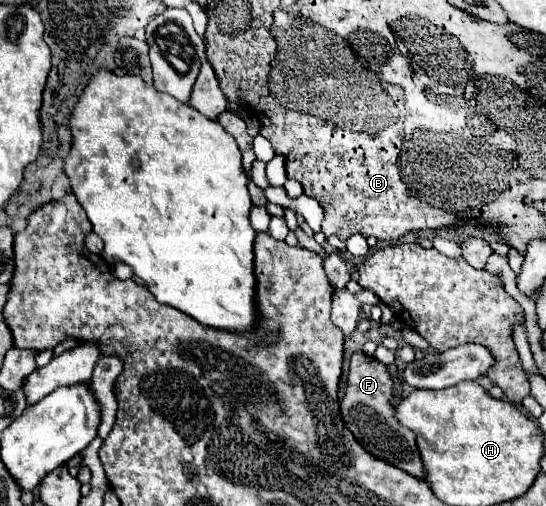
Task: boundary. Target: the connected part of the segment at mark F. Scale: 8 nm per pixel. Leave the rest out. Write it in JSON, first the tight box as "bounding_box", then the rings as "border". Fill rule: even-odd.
{"bounding_box":[340,353,426,479],"border":[[[354,353],[350,357],[350,371],[348,371],[348,381],[346,381],[346,391],[340,401],[340,413],[344,425],[354,433],[356,441],[372,453],[376,459],[382,459],[414,477],[424,479],[426,477],[426,467],[422,463],[418,445],[416,445],[416,435],[414,431],[406,429],[398,419],[396,419],[396,409],[390,403],[392,399],[392,377],[388,373],[388,367],[382,365],[378,359],[366,355],[366,353]]]}

